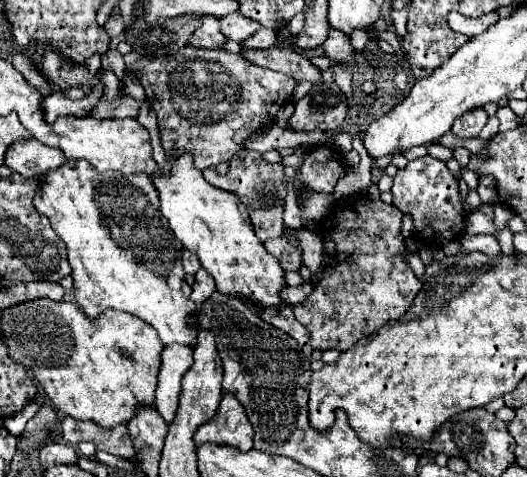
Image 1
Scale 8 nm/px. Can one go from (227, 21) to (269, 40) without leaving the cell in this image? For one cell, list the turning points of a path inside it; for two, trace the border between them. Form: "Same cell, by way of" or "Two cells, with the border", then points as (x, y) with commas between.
Two cells, with the border (241, 42), (247, 39), (247, 37), (251, 37), (251, 35), (254, 35), (257, 31), (260, 31), (264, 28)

